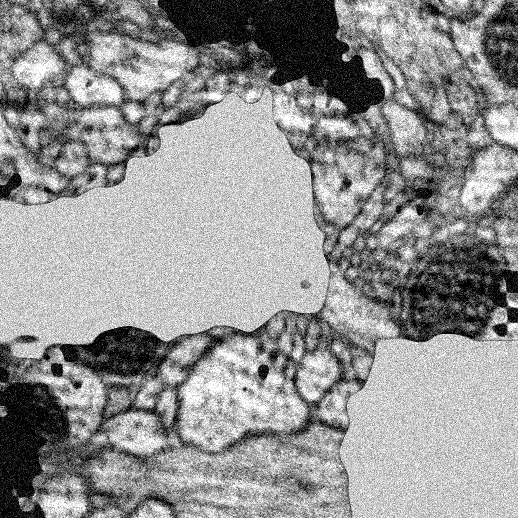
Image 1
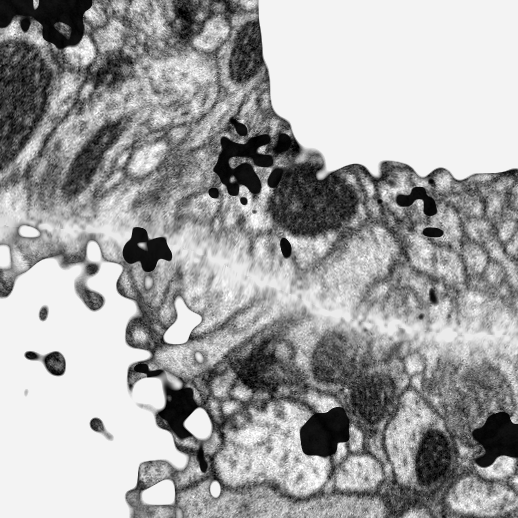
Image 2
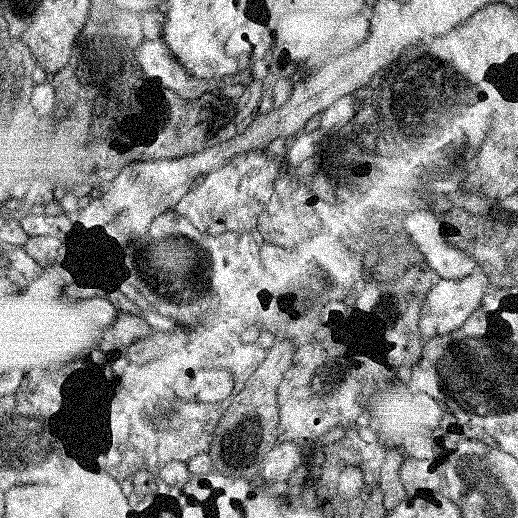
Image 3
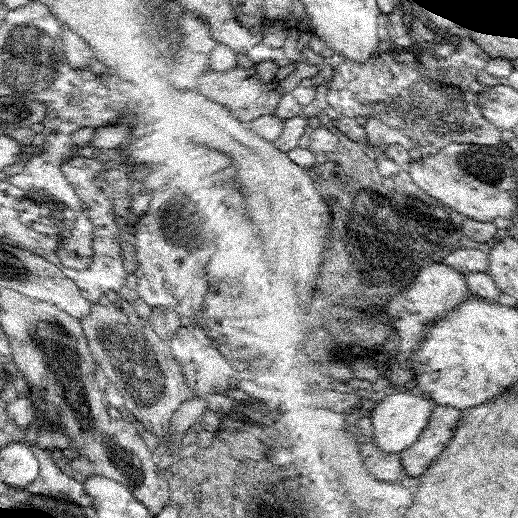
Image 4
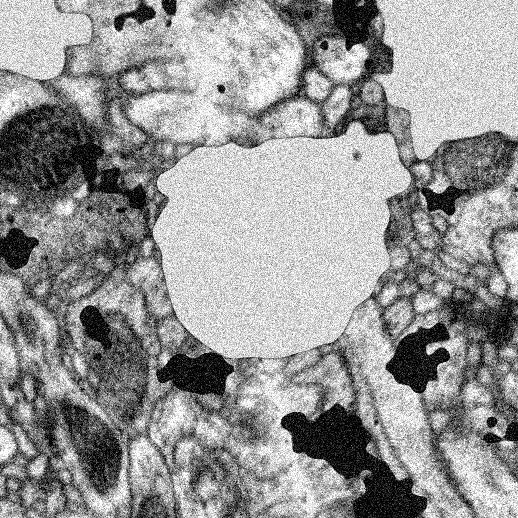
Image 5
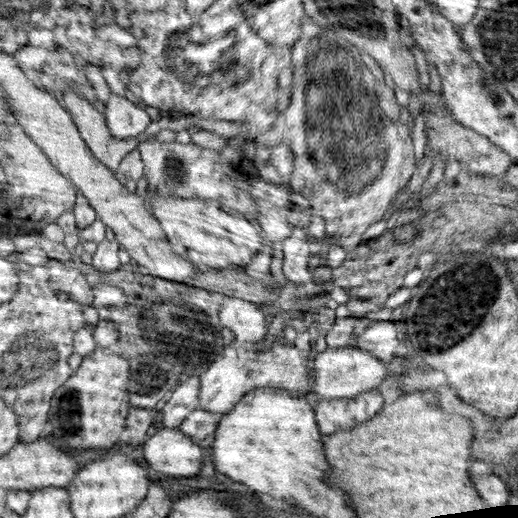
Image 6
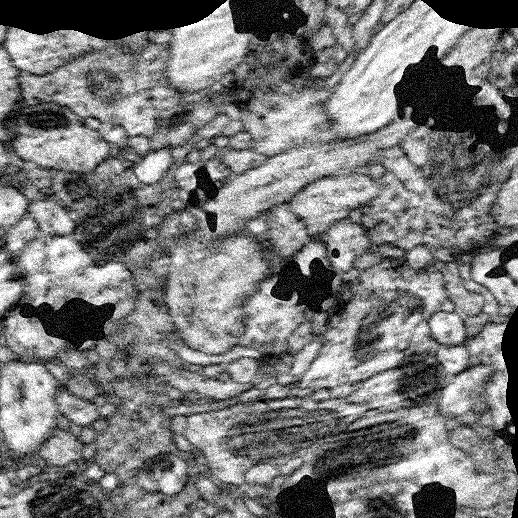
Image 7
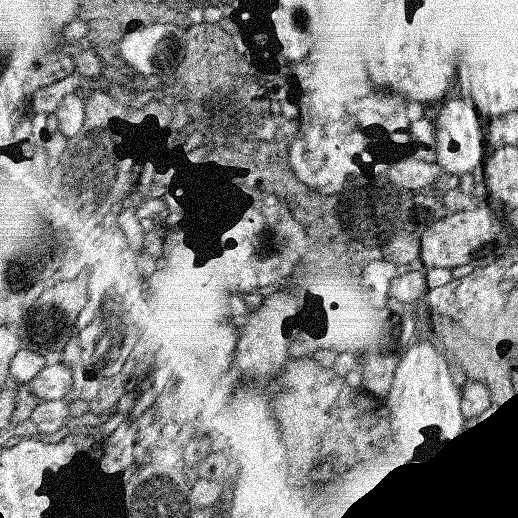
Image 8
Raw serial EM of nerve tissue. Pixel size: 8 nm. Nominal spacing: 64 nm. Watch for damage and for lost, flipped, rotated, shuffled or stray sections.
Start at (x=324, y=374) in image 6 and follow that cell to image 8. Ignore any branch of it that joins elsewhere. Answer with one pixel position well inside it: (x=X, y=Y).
(x=291, y=19)

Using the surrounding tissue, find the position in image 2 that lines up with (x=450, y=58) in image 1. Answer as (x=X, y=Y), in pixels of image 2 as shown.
(x=70, y=127)

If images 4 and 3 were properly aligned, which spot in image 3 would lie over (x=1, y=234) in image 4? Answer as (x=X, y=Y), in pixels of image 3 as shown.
(x=197, y=450)

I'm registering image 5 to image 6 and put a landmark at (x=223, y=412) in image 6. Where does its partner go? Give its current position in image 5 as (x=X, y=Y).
(x=287, y=94)

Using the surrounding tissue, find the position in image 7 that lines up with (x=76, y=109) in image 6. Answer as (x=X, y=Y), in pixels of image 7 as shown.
(x=353, y=184)

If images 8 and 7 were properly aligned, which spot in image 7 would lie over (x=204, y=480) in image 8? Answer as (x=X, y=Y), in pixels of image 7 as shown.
(x=404, y=156)

